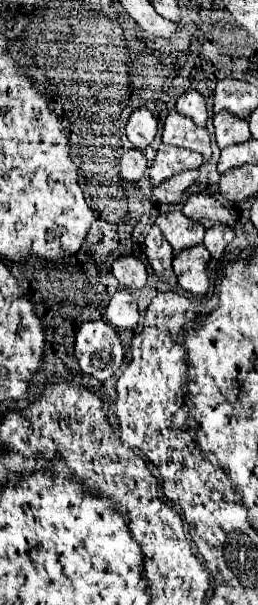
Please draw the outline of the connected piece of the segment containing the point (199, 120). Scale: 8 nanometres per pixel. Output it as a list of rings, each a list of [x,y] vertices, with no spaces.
[[[190,89],[190,91],[186,91],[184,95],[180,95],[180,99],[178,99],[178,103],[176,103],[176,109],[178,109],[182,115],[190,117],[196,125],[206,127],[206,119],[208,119],[206,99],[204,99],[198,91]]]

